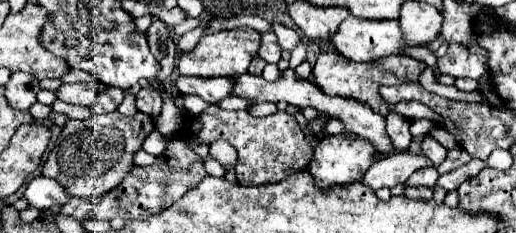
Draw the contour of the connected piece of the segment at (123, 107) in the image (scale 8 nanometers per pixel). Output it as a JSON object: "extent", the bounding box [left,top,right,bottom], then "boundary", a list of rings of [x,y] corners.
{"extent":[117,94,137,116],"boundary":[[[125,94],[125,100],[119,104],[117,112],[125,114],[125,116],[133,116],[137,112],[137,108],[135,108],[135,96],[133,94]]]}

